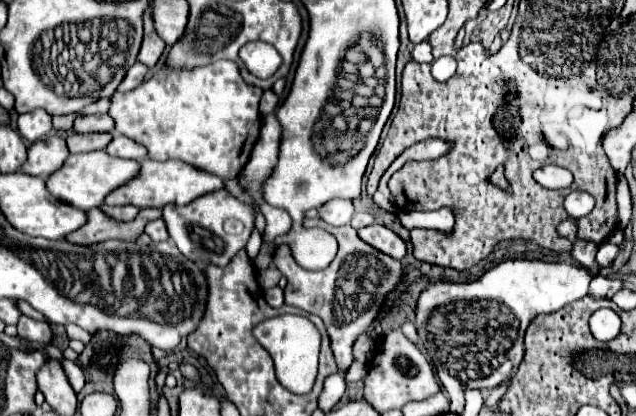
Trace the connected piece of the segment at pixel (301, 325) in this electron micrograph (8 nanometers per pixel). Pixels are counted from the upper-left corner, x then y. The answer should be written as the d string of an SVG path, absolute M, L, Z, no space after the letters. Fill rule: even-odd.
M294 314L279 315L253 327L253 335L259 341L259 345L265 347L269 351L269 355L273 357L275 369L277 369L277 379L285 389L289 389L295 395L305 395L313 389L313 383L317 377L321 335L309 319Z

